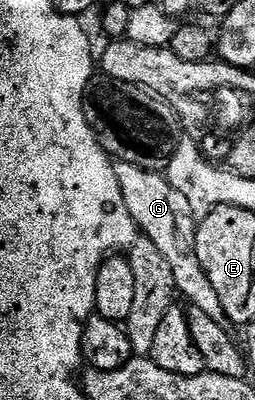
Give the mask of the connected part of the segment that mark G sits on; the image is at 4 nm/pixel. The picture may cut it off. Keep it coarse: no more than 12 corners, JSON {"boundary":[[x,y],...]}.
{"boundary":[[115,163],[125,209],[176,292],[227,323],[197,261],[197,220],[166,174]]}

